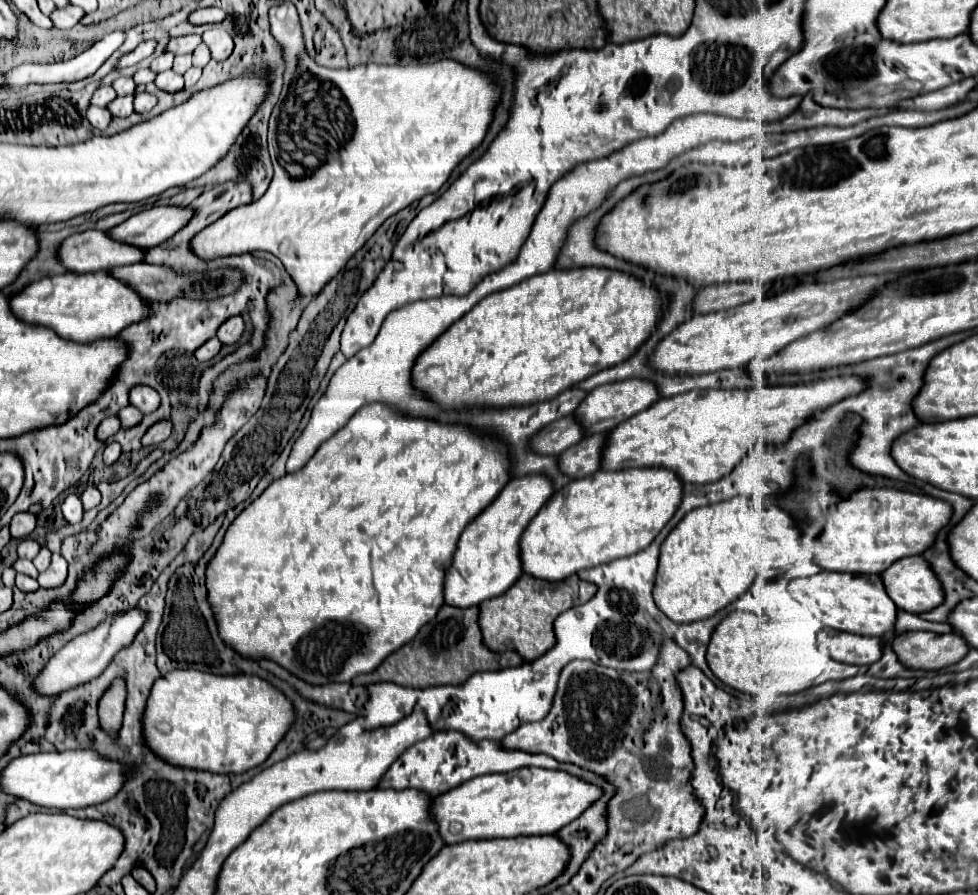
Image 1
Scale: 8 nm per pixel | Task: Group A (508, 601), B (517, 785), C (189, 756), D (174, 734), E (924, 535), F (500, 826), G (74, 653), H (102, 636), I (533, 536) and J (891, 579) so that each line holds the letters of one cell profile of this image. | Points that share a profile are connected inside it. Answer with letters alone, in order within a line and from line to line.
A
B F
C D
E
G H
I
J

